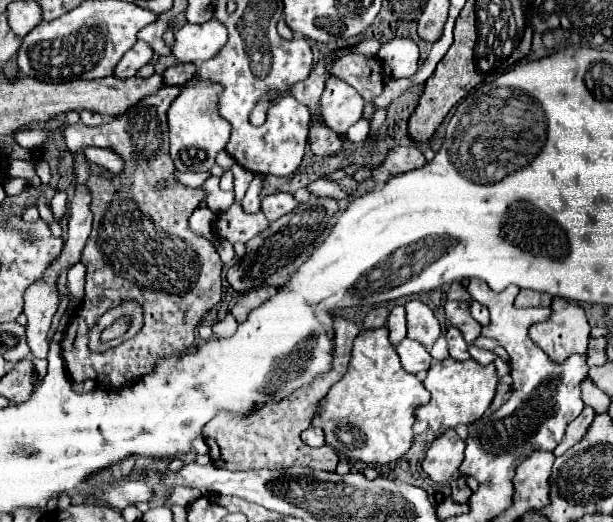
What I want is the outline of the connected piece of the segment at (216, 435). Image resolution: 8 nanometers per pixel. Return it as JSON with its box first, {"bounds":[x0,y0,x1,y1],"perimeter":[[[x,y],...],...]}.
{"bounds":[202,316,360,472],"perimeter":[[[332,316],[334,320],[334,350],[332,350],[332,368],[330,372],[316,376],[306,388],[298,388],[290,396],[278,400],[278,402],[266,402],[262,408],[246,414],[246,416],[234,416],[234,412],[220,412],[202,428],[202,436],[206,438],[206,444],[210,446],[210,458],[216,468],[224,470],[252,470],[254,466],[292,466],[302,464],[310,468],[320,468],[326,472],[334,472],[338,466],[338,454],[334,448],[324,444],[324,448],[310,448],[302,442],[300,434],[306,430],[316,414],[318,402],[322,396],[326,396],[328,388],[338,382],[348,366],[352,342],[358,336],[360,328],[342,316]]]}

